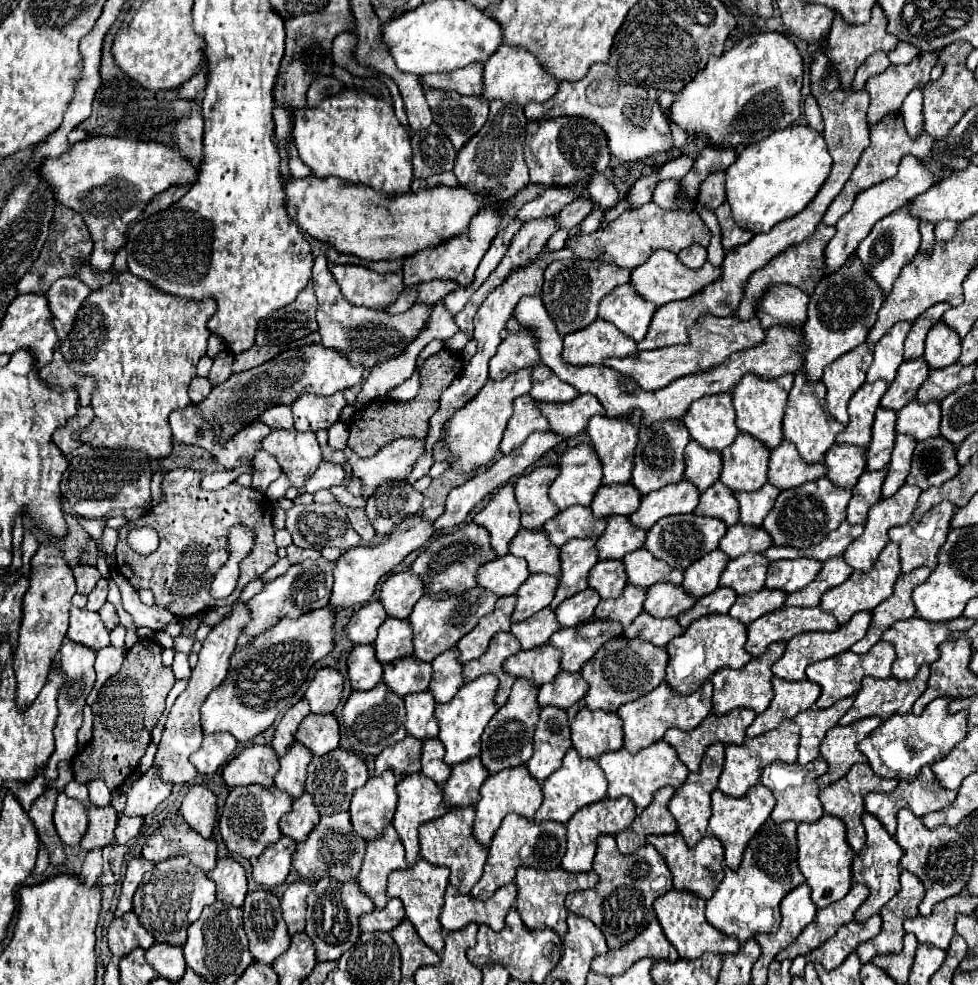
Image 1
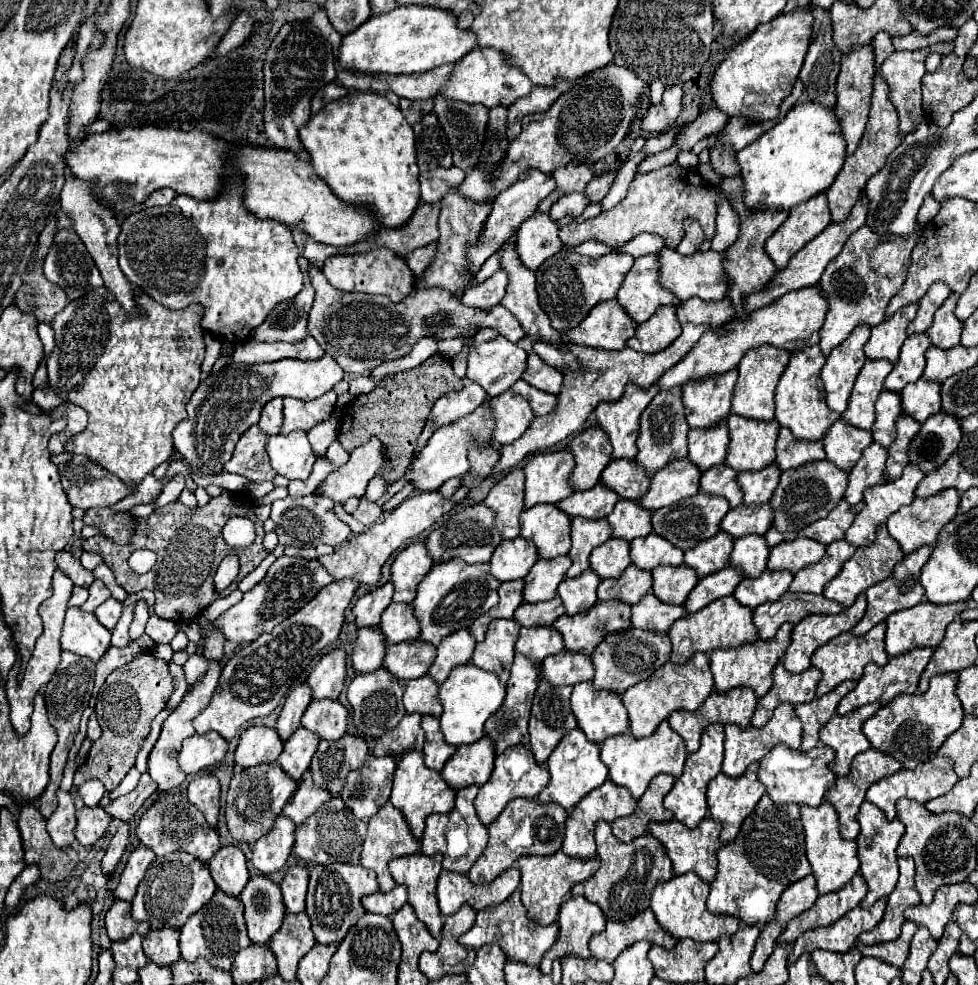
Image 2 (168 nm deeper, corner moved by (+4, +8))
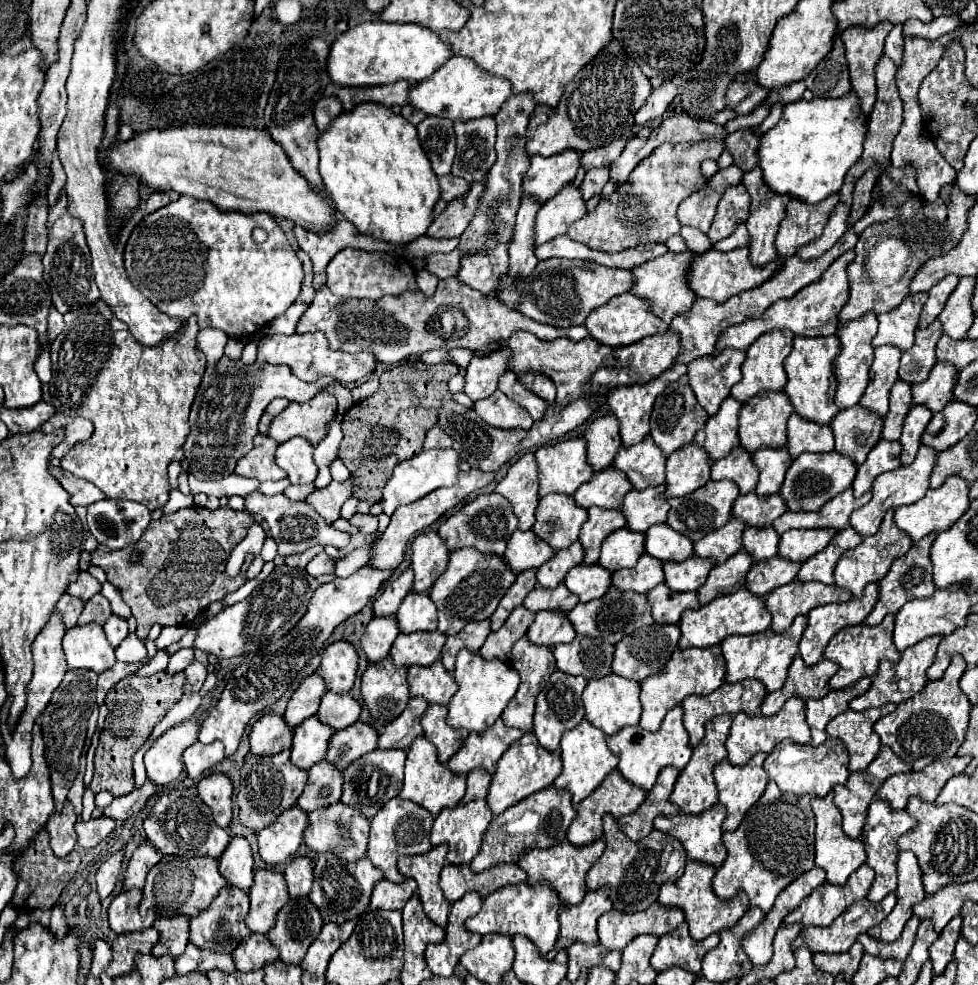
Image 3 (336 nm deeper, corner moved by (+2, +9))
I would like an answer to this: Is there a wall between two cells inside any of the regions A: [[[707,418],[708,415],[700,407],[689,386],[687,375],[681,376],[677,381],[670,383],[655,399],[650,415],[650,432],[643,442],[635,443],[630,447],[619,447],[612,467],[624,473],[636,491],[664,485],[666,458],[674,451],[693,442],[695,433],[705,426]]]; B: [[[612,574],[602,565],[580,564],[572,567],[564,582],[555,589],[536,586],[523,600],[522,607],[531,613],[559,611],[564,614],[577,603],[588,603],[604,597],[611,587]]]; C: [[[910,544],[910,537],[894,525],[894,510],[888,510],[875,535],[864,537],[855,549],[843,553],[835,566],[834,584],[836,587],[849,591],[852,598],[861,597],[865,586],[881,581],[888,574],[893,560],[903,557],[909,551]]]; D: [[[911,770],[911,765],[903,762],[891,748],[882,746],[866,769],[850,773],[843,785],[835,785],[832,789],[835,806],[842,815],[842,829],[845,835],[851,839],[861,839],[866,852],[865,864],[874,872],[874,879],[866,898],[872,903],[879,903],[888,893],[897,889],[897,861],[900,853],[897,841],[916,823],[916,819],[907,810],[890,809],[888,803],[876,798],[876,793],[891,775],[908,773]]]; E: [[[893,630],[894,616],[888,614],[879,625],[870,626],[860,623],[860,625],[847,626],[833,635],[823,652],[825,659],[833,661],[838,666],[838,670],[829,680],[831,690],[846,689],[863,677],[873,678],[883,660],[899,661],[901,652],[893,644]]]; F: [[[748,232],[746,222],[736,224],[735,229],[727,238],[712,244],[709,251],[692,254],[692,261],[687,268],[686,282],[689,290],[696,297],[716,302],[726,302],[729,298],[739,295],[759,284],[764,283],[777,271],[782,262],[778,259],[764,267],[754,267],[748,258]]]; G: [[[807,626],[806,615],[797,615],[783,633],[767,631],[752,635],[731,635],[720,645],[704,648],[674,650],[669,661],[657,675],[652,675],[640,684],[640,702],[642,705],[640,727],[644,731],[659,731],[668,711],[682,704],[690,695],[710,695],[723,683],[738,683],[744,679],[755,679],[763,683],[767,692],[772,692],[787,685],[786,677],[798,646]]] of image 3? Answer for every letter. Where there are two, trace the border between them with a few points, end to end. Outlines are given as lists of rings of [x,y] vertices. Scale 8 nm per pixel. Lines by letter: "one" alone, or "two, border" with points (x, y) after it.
A: two, border (648, 434), (656, 446), (665, 458)
B: two, border (564, 582), (563, 584), (580, 601)
C: one
D: two, border (875, 797), (866, 808), (863, 826), (860, 835), (857, 837)
E: one
F: two, border (747, 247), (742, 246), (727, 251), (712, 248)
G: two, border (720, 645), (719, 649), (724, 664), (724, 682)

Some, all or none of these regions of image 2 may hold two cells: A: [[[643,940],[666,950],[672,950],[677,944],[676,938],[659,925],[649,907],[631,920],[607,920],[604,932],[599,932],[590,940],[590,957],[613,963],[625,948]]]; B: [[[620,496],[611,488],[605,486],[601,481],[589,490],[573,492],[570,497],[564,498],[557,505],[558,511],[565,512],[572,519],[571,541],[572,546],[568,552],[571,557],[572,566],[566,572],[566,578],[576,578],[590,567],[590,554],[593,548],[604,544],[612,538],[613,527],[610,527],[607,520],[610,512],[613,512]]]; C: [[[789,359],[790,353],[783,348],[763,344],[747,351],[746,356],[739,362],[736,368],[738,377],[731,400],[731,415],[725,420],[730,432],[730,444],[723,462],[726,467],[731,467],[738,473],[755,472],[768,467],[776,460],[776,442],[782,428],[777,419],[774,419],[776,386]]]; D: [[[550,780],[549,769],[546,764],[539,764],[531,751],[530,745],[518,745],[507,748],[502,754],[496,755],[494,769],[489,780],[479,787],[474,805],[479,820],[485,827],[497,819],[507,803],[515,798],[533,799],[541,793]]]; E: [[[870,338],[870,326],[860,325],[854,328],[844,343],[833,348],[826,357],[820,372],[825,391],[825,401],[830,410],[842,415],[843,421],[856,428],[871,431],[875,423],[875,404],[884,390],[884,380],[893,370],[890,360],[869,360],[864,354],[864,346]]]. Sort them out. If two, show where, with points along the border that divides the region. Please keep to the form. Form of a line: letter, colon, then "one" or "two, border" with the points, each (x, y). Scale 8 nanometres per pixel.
A: one
B: two, border (606, 517), (590, 519), (576, 516), (572, 519)
C: two, border (731, 413), (759, 420), (774, 419)
D: one
E: two, border (868, 359), (854, 379), (847, 407), (842, 412), (842, 415)

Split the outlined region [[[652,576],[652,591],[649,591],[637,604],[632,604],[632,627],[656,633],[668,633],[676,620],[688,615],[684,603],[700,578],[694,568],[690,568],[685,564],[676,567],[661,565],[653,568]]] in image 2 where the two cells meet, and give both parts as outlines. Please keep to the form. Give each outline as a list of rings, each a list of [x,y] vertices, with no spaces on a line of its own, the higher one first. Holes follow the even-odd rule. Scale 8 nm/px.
[[[685,564],[676,567],[661,565],[653,568],[652,576],[652,591],[657,599],[676,605],[685,603],[700,580],[697,571]]]
[[[653,591],[632,604],[631,613],[632,627],[656,633],[668,633],[676,620],[688,615],[684,604],[666,604]]]

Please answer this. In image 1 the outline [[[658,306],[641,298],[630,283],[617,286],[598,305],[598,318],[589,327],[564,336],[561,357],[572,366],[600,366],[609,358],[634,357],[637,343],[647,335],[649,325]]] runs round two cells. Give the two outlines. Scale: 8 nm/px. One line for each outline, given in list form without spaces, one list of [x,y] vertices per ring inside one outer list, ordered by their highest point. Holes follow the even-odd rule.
[[[630,283],[617,286],[598,305],[598,318],[619,328],[625,336],[641,342],[647,335],[649,325],[658,306],[641,298]]]
[[[597,318],[589,327],[564,336],[561,357],[572,366],[600,366],[609,358],[634,357],[637,343],[614,324]]]

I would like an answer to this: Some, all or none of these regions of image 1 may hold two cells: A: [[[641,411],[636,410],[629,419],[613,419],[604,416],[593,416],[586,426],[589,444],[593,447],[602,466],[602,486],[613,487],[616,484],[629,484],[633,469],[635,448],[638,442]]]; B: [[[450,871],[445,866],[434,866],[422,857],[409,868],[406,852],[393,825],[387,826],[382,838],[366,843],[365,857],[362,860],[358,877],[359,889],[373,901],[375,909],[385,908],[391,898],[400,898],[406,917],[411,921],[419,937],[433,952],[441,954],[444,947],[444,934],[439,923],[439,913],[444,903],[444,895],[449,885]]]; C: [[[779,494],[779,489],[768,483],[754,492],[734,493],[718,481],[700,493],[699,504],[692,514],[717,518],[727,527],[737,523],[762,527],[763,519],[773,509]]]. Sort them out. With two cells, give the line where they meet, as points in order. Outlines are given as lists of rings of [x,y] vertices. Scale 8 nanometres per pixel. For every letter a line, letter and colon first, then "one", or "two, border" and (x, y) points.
A: one
B: two, border (408, 867), (405, 869), (395, 869), (387, 877), (385, 894), (389, 898)
C: two, border (734, 493), (733, 495), (738, 503), (738, 522)

